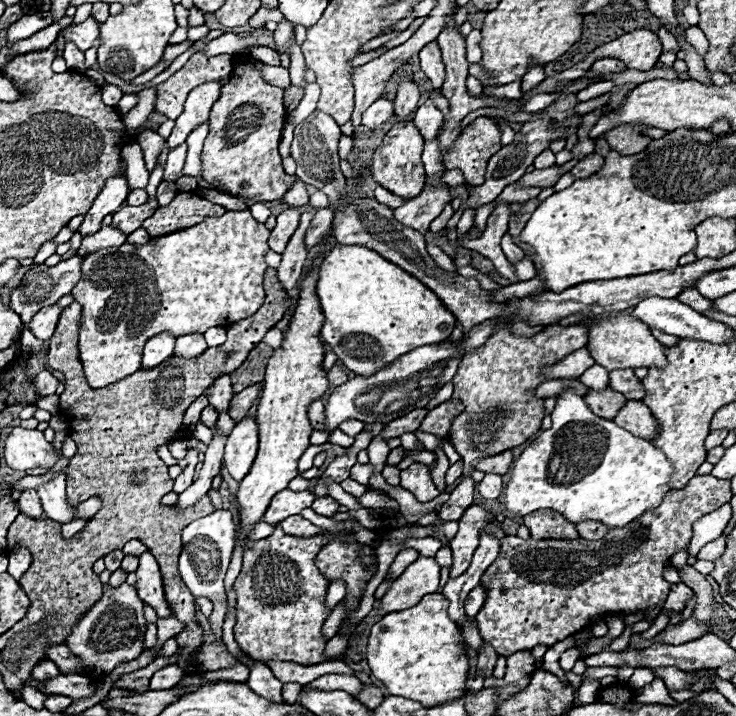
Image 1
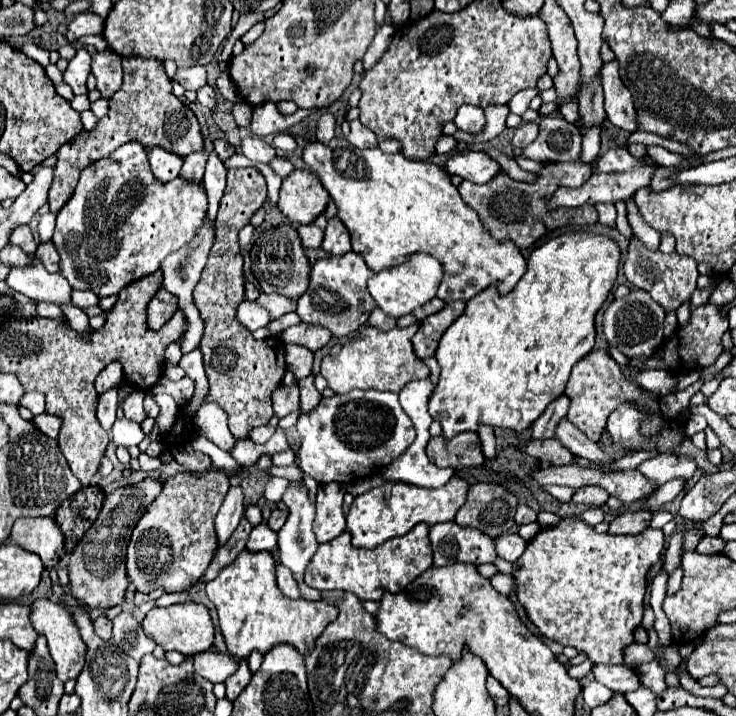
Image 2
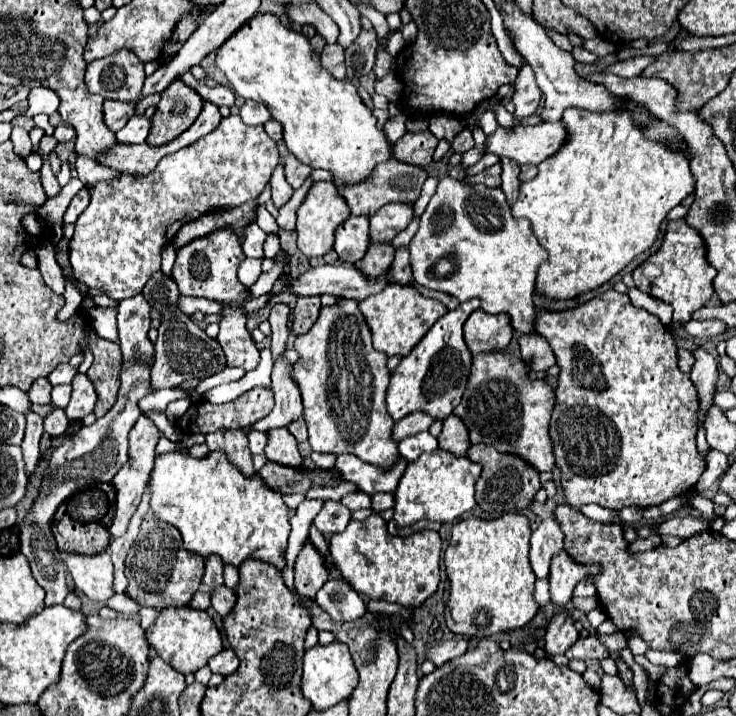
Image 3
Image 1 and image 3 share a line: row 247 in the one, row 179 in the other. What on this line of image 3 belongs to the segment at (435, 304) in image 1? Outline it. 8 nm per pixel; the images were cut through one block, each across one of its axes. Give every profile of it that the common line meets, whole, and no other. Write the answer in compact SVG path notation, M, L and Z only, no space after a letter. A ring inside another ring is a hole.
M256 14L244 22L216 48L216 68L224 72L236 94L266 104L272 118L284 126L288 150L312 168L334 172L336 186L364 180L378 162L392 154L388 138L378 130L356 86L328 74L308 40L284 26L276 14Z

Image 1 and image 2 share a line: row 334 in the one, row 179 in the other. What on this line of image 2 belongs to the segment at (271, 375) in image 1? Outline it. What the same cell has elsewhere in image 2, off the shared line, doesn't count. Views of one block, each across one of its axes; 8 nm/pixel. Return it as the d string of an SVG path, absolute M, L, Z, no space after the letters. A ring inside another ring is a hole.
M294 170L284 178L278 198L282 214L296 224L312 224L328 204L330 196L322 182L310 170Z

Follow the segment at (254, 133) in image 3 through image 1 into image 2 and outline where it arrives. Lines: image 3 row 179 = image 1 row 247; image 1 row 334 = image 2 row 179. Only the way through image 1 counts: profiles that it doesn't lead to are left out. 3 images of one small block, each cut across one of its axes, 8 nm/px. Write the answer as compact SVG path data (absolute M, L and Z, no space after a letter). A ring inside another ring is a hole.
M138 142L122 144L108 158L82 170L72 198L58 212L52 242L60 254L60 274L74 290L90 290L96 296L114 296L130 282L156 272L170 252L188 244L200 228L206 210L208 196L202 186L190 186L182 178L174 178L166 184L154 180L144 146Z

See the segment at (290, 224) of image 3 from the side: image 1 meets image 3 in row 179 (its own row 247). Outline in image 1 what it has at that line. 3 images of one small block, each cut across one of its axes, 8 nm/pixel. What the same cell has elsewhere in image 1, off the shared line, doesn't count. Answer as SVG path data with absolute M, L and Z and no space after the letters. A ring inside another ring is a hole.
M322 208L314 214L314 220L306 232L306 248L312 248L316 244L320 244L320 240L326 238L326 234L332 228L332 210L330 208Z

